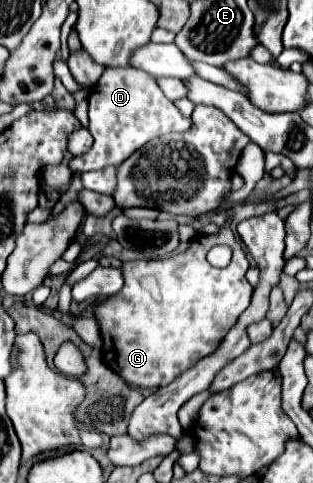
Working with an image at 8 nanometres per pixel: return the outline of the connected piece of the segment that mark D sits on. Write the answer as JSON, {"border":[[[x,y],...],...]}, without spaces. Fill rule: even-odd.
{"border":[[[107,68],[99,82],[89,92],[89,132],[95,138],[91,152],[77,156],[69,162],[73,172],[103,170],[107,166],[119,166],[133,152],[145,146],[149,140],[171,132],[185,132],[191,126],[189,118],[183,118],[171,100],[161,92],[157,78],[137,68]]]}

